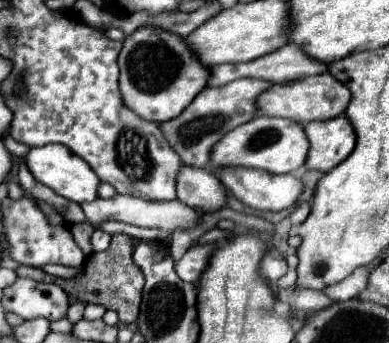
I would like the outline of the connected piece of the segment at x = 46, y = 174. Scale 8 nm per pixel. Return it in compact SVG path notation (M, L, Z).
M57 143L43 145L43 147L33 147L33 149L29 149L25 161L27 161L27 167L29 167L31 175L39 183L51 187L57 195L61 195L65 199L71 199L75 203L85 203L85 201L91 201L91 199L97 197L97 187L99 187L101 181L91 171L91 167L87 167L87 163L83 163L83 159L75 157L75 153L67 151L67 147L57 145Z

